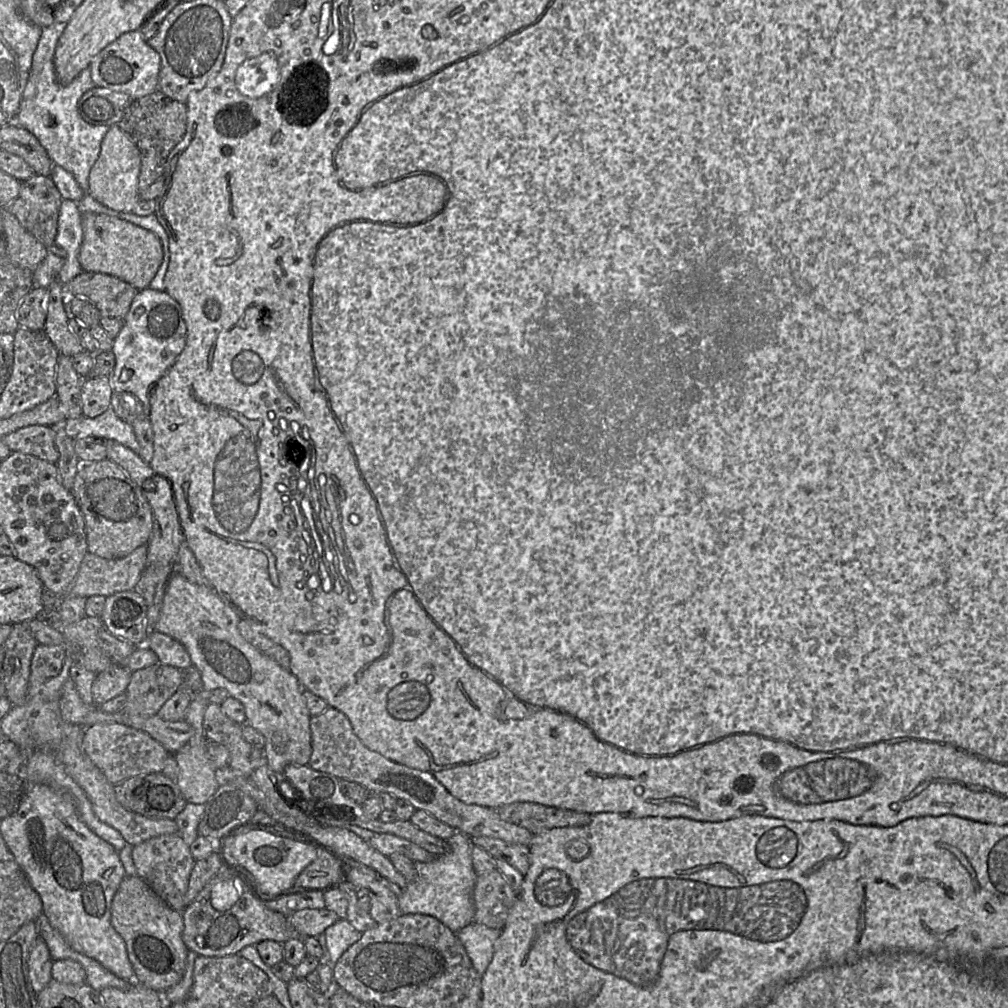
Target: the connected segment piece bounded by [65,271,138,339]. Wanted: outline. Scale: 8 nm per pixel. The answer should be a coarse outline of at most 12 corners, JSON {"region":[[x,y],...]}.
{"region":[[82,271],[66,294],[91,300],[116,338],[138,289],[106,273]]}

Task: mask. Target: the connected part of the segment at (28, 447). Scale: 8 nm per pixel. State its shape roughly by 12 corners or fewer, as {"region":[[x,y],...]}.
{"region":[[28,425],[1,439],[14,452],[57,462],[55,430]]}

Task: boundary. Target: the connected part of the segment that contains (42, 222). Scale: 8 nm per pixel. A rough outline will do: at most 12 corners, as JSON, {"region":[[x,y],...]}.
{"region":[[50,176],[20,181],[3,207],[44,246],[63,198]]}

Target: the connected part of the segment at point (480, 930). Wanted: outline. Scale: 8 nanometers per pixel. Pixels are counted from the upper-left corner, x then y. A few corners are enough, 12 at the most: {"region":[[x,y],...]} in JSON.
{"region":[[472,923],[456,934],[475,970],[492,961],[501,929]]}

